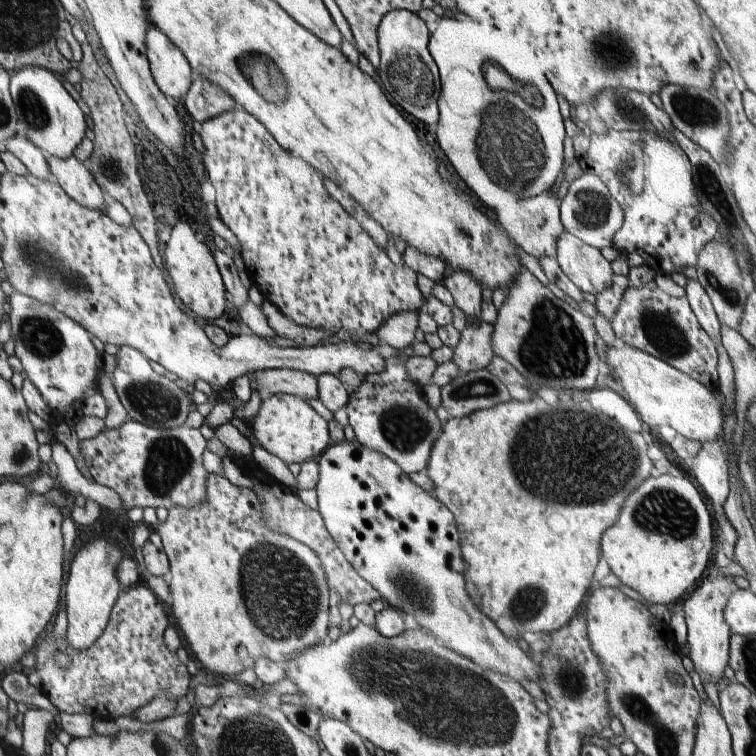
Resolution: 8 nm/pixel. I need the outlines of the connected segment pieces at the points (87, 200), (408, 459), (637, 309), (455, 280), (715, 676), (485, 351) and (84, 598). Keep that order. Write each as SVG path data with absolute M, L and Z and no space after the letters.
M73 154L68 158L45 156L50 172L68 196L78 204L104 212L106 195L101 191L99 182L92 176L90 168Z
M402 352L398 357L390 357L384 360L384 370L382 372L362 376L361 386L358 390L349 394L346 412L349 416L349 424L354 429L356 439L360 444L378 450L384 453L386 457L391 457L409 475L427 468L430 451L443 428L436 410L430 408L428 402L424 400L422 388L408 378L407 360L407 354Z
M628 286L624 290L618 310L612 318L611 325L616 336L632 348L638 348L684 374L698 380L706 388L716 390L718 381L718 352L716 344L700 326L688 299L674 297L657 288Z
M462 270L448 271L444 285L450 290L455 306L460 308L467 318L480 316L482 308L482 284L470 274Z
M713 574L704 578L701 585L692 590L684 602L684 618L687 626L687 644L690 660L703 682L712 682L719 688L725 682L724 668L729 665L729 638L731 631L724 620L724 609L730 596L737 591L734 576Z
M480 319L478 325L470 325L461 332L460 342L455 346L453 361L461 374L486 369L495 355L492 348L493 324Z
M112 539L87 542L74 556L65 584L65 610L68 615L66 640L74 650L86 650L100 638L110 622L111 611L122 594L119 566L126 552Z

